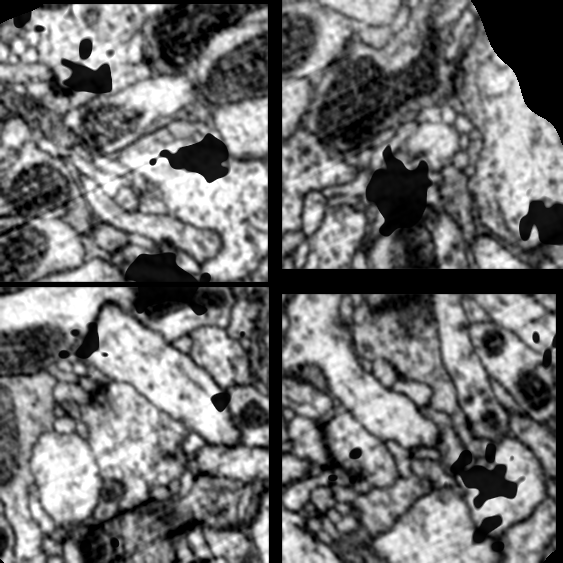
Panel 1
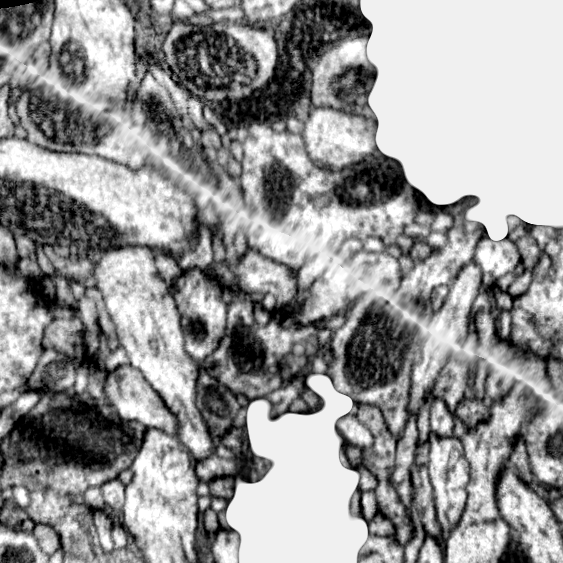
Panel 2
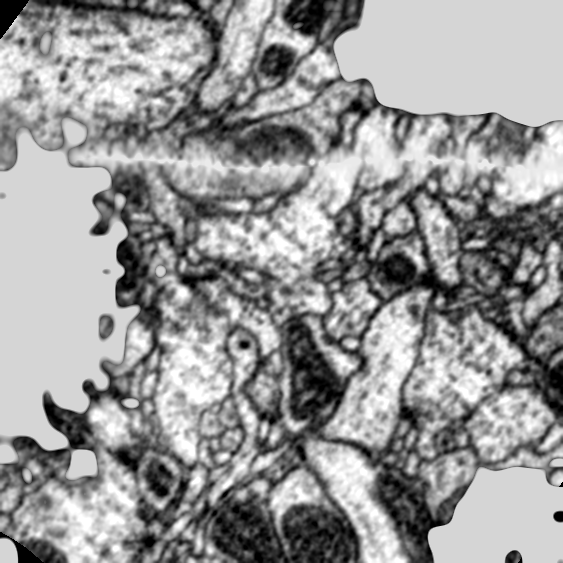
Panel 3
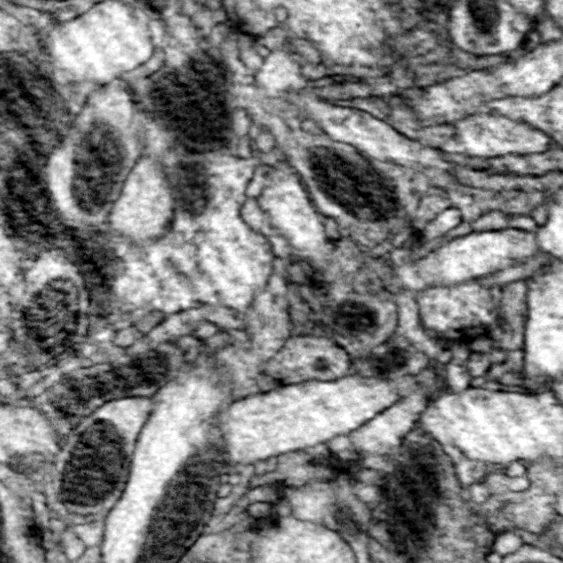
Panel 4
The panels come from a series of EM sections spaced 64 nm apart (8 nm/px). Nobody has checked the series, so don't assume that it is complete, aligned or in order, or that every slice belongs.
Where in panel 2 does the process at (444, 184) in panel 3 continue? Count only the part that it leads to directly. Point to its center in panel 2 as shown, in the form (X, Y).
(225, 486)

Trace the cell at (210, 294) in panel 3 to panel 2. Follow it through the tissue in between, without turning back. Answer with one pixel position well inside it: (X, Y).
(300, 215)

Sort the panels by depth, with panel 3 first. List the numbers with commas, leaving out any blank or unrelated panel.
3, 1, 4, 2

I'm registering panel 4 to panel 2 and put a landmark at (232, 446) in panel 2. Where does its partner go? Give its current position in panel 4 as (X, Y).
(441, 347)

